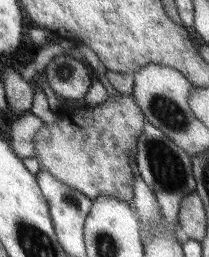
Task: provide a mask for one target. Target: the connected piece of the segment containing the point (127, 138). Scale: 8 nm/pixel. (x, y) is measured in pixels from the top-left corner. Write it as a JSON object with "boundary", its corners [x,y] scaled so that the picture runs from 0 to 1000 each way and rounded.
{"boundary":[[[641,362],[612,370],[574,366],[569,389],[507,385],[502,401],[478,401],[450,416],[335,416],[297,420],[278,436],[278,475],[258,482],[201,482],[163,525],[163,572],[167,572],[167,619],[182,626],[196,654],[230,665],[230,673],[258,681],[282,704],[316,708],[340,720],[354,735],[383,739],[383,751],[407,751],[426,770],[464,770],[478,759],[531,759],[574,770],[584,782],[612,786],[622,798],[641,782],[641,681],[632,681],[632,658],[622,658],[622,634],[612,634],[612,595],[636,595],[646,619],[646,595],[660,591],[665,533],[684,529],[689,486],[703,482],[703,447],[689,447],[689,432],[670,428],[670,409],[641,381]]]}

